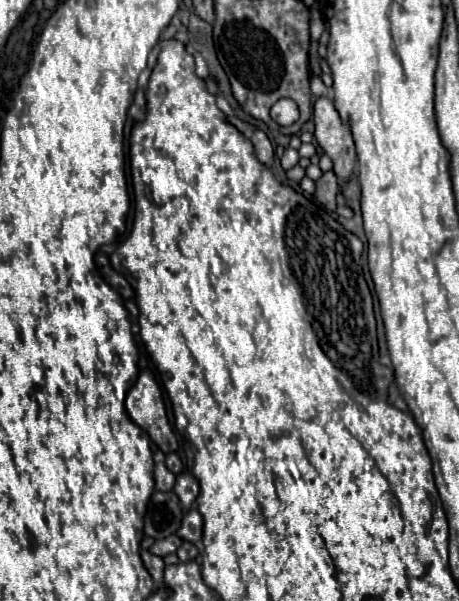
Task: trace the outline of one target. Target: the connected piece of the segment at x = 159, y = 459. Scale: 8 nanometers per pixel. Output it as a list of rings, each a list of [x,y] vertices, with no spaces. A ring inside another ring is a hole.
[[[162,452],[154,454],[154,478],[156,478],[156,490],[162,490],[162,492],[170,492],[172,490],[176,476],[166,468]]]

